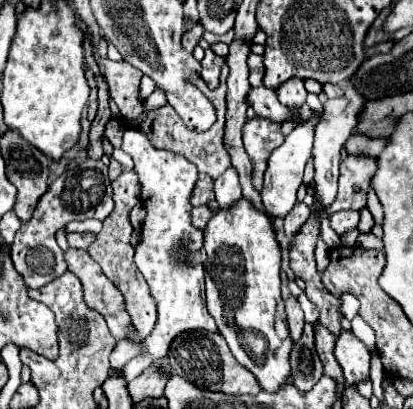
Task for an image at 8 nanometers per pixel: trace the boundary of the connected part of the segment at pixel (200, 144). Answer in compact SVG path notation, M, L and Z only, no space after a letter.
M225 64L221 69L221 84L219 84L219 88L215 88L215 90L209 90L207 84L205 84L201 78L193 78L193 84L197 84L197 88L201 88L201 92L203 92L203 94L213 102L213 106L217 108L217 122L215 122L207 132L201 132L201 134L199 134L199 132L193 132L193 130L185 128L183 122L181 122L181 118L179 118L179 114L173 112L171 106L163 106L163 108L151 112L151 114L147 116L147 120L139 126L139 130L147 134L147 138L153 142L153 146L163 148L163 150L171 150L171 152L175 152L175 154L183 154L185 158L189 158L191 162L195 162L195 166L197 166L201 172L205 172L205 174L209 174L209 176L219 176L219 174L221 174L219 170L227 170L227 168L231 166L229 154L227 154L227 150L225 150L225 146L223 146L223 126L225 126L225 112L227 112L227 106L225 106L227 84L225 84L225 80L227 80L228 74L229 68Z

